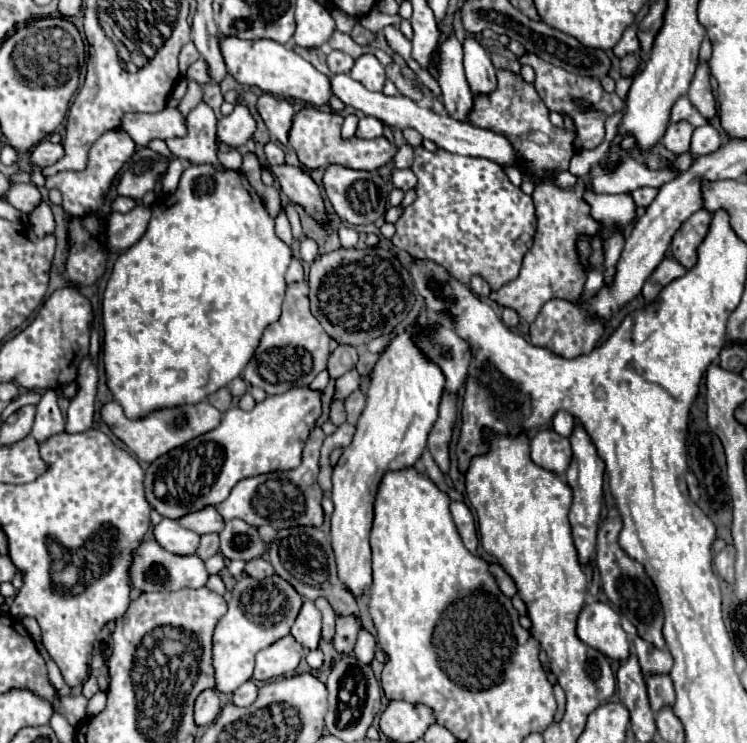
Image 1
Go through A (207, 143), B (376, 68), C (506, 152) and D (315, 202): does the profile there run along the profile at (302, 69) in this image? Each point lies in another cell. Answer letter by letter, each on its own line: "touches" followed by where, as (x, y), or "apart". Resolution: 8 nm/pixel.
A: apart
B: apart
C: touches (331, 85)
D: apart

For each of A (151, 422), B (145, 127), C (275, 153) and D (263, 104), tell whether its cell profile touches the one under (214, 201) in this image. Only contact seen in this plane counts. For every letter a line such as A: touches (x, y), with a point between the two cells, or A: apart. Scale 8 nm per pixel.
A: touches (153, 411)
B: apart
C: apart
D: apart

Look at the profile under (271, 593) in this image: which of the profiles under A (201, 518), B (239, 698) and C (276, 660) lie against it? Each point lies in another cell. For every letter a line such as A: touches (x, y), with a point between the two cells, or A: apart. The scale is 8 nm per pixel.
A: apart
B: touches (241, 684)
C: touches (262, 649)

